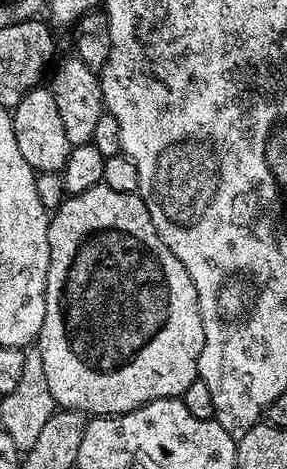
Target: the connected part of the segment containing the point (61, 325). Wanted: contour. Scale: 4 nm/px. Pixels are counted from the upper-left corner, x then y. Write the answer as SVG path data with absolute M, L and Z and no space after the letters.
M104 184L93 186L89 190L85 190L76 196L68 195L63 203L54 209L47 226L47 237L49 238L51 257L49 258L49 270L47 271L45 322L39 331L37 347L41 354L41 362L45 362L45 379L49 382L49 390L53 394L56 405L58 405L60 409L90 414L92 417L121 416L125 412L131 412L134 408L139 408L142 404L148 404L150 400L170 400L172 398L182 397L183 392L189 390L191 383L199 379L199 359L201 358L201 350L205 346L205 326L201 322L201 306L197 298L197 286L193 286L193 278L189 278L189 270L185 270L185 266L175 257L173 250L169 250L169 246L165 246L165 242L161 242L161 234L157 234L157 226L153 226L153 218L149 214L149 210L145 206L142 196L138 194L120 194L117 190L109 190L109 186L105 186Z

